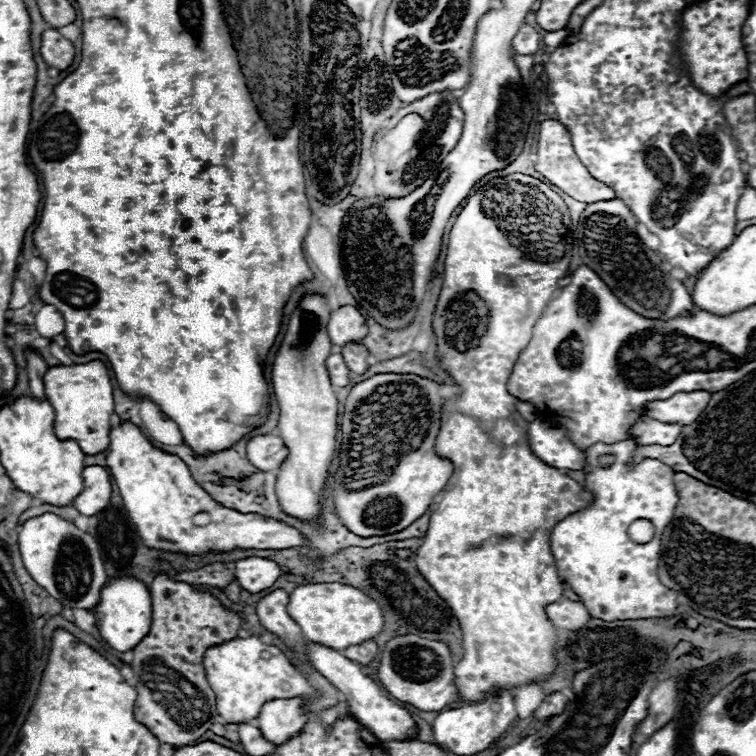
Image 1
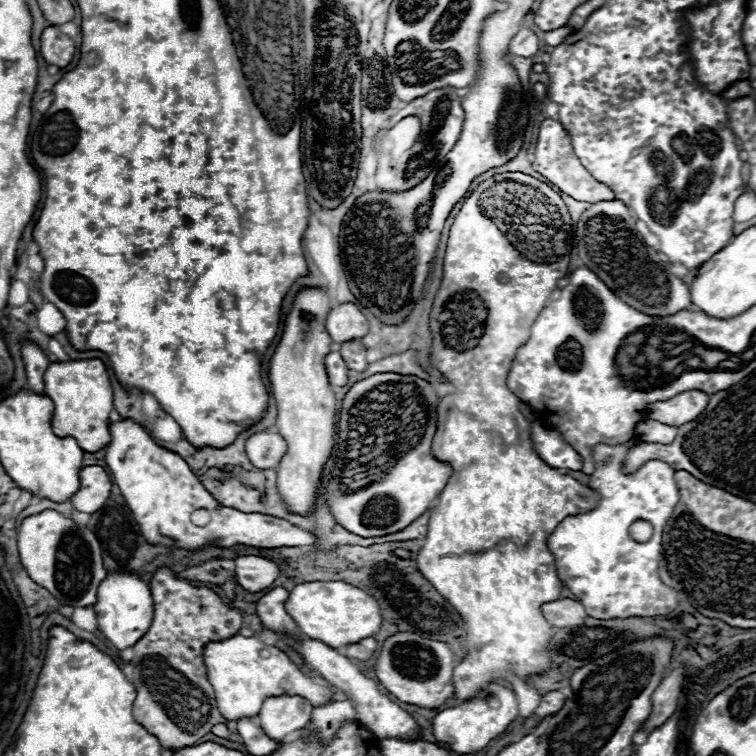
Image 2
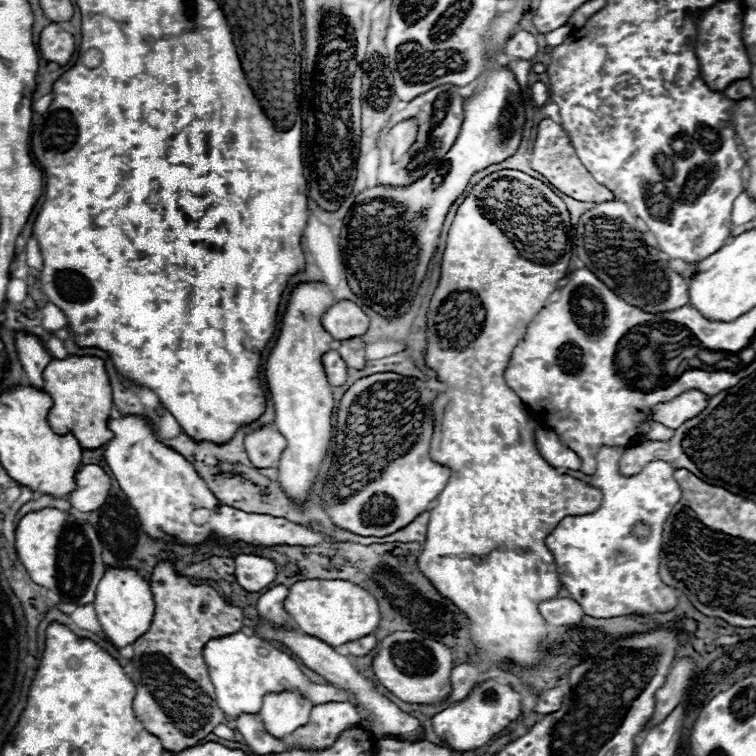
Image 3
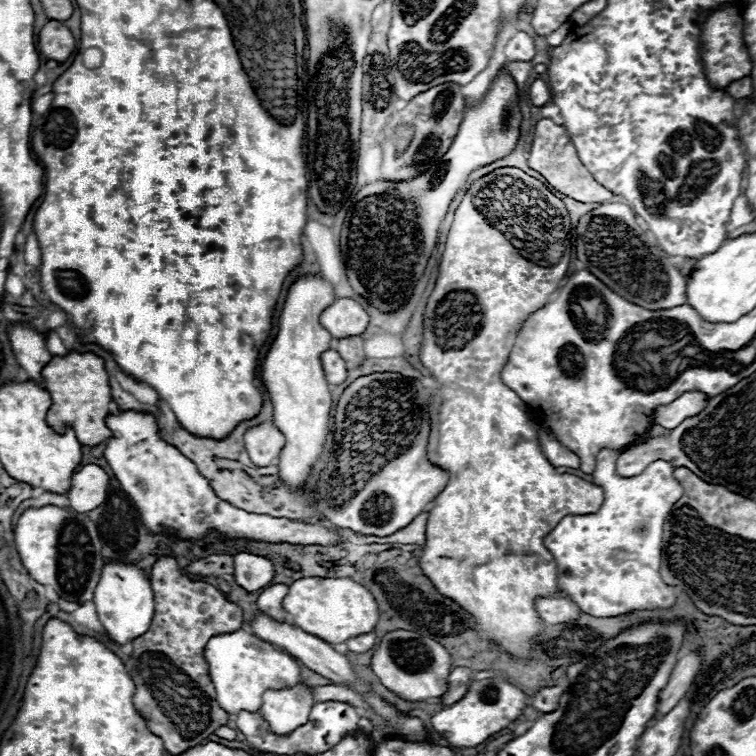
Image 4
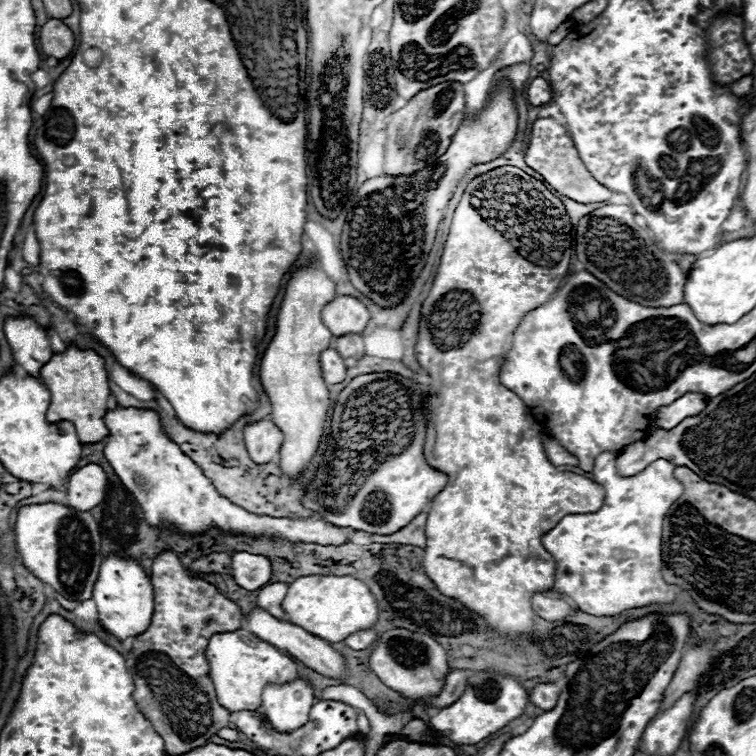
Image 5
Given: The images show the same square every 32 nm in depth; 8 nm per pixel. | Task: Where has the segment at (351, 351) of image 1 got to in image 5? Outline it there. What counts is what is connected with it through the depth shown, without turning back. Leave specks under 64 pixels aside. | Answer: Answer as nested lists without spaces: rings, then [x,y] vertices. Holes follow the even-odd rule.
[[[350,334],[350,336],[340,336],[336,338],[336,350],[342,358],[354,358],[360,360],[364,356],[364,342],[360,334]]]

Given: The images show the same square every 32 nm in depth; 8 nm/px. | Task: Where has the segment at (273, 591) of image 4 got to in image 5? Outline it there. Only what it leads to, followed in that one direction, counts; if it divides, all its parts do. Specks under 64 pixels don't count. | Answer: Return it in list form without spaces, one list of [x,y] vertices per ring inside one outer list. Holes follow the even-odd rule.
[[[274,582],[274,584],[262,586],[260,594],[258,594],[258,606],[262,610],[266,610],[268,614],[272,614],[274,618],[286,620],[288,616],[282,610],[282,600],[286,596],[286,590],[288,590],[288,584],[282,584],[282,582]]]

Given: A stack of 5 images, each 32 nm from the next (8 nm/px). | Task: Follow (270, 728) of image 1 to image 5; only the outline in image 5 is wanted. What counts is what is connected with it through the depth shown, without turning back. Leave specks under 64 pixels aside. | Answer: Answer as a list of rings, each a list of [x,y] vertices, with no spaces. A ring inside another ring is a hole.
[[[298,678],[284,686],[266,686],[258,712],[276,732],[292,732],[308,722],[308,714],[314,704],[314,688],[306,680]]]

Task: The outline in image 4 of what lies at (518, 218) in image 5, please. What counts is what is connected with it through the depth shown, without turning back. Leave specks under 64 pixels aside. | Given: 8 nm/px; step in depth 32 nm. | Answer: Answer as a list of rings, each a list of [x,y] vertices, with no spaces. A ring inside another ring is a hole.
[[[500,168],[472,184],[466,192],[466,200],[458,206],[448,232],[440,260],[440,274],[424,312],[424,342],[420,350],[422,364],[434,374],[434,380],[442,384],[442,397],[434,397],[436,399],[432,401],[427,454],[432,464],[450,472],[450,480],[440,496],[424,510],[430,516],[420,568],[442,596],[456,600],[456,604],[476,620],[474,630],[484,642],[498,644],[502,652],[526,660],[532,658],[532,646],[536,646],[536,638],[544,632],[534,600],[558,592],[556,562],[544,546],[544,536],[552,532],[564,516],[596,512],[604,500],[602,488],[572,474],[558,474],[544,458],[538,444],[540,426],[530,416],[528,406],[506,388],[500,374],[528,316],[548,302],[548,296],[558,290],[558,282],[566,276],[574,244],[570,230],[572,224],[564,202],[554,196],[546,184],[518,168]],[[470,192],[474,196],[470,196]],[[512,552],[538,554],[516,556]]]

